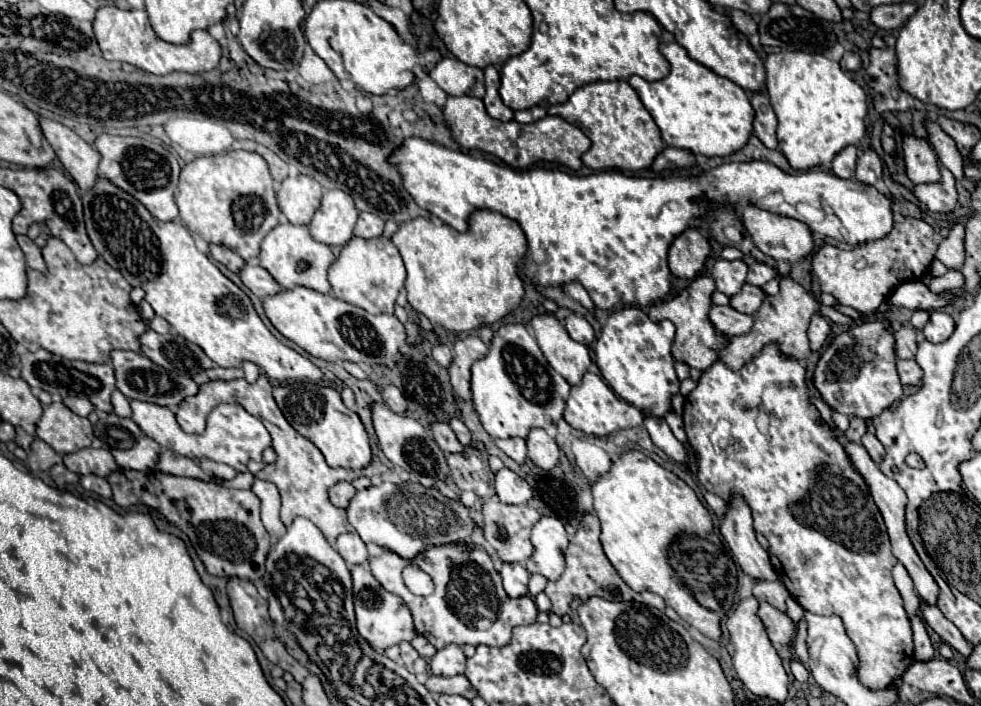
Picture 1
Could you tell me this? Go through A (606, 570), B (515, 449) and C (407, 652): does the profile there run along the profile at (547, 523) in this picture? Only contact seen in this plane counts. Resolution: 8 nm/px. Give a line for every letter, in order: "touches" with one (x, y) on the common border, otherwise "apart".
A: touches (564, 561)
B: apart
C: apart

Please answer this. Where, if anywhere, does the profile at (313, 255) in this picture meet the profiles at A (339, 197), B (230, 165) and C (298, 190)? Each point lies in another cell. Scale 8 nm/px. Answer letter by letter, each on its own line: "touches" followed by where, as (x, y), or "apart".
A: touches (317, 239)
B: touches (264, 237)
C: touches (295, 223)

